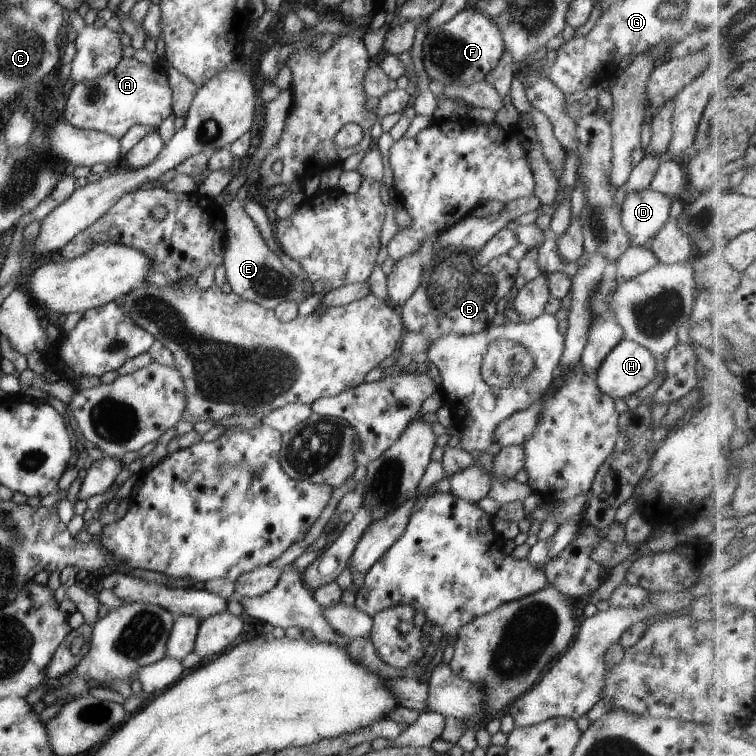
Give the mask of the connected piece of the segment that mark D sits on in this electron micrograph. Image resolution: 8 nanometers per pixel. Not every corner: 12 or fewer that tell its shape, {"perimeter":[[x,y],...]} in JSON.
{"perimeter":[[648,186],[626,194],[620,221],[644,245],[667,220],[667,195]]}

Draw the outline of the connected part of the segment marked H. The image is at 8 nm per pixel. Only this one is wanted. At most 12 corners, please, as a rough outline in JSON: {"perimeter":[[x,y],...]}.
{"perimeter":[[622,338],[593,374],[614,401],[656,376],[655,356]]}

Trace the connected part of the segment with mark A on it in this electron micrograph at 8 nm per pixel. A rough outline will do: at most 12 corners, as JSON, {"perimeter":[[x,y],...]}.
{"perimeter":[[121,57],[60,119],[118,139],[171,113],[166,74]]}

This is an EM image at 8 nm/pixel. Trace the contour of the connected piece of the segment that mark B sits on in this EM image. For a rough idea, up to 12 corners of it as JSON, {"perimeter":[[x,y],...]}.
{"perimeter":[[441,247],[398,308],[428,346],[485,330],[518,261]]}

